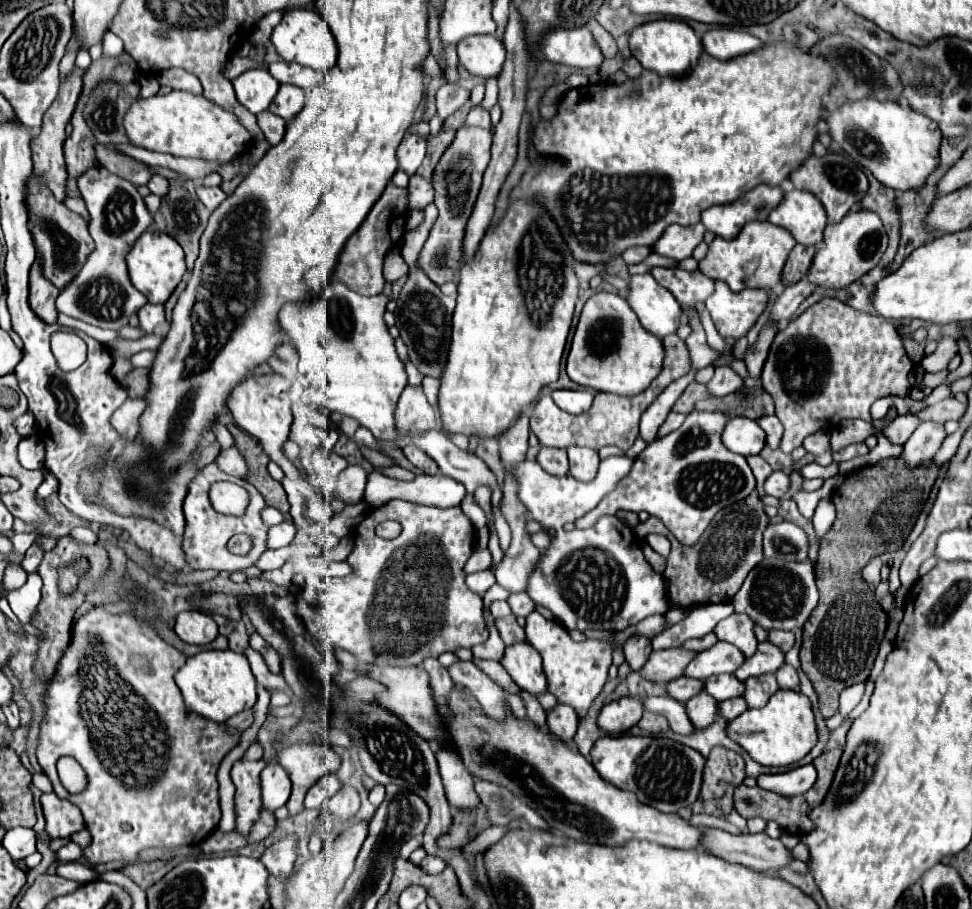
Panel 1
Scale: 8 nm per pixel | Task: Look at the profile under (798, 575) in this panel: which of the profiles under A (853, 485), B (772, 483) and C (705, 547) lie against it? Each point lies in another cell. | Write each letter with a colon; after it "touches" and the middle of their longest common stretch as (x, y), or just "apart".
A: touches (818, 598)
B: apart
C: touches (745, 577)

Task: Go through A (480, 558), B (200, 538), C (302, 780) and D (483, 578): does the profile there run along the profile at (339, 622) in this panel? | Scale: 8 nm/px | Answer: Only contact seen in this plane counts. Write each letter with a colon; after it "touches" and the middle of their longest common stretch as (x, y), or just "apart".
A: touches (466, 562)
B: apart
C: apart
D: touches (470, 588)

